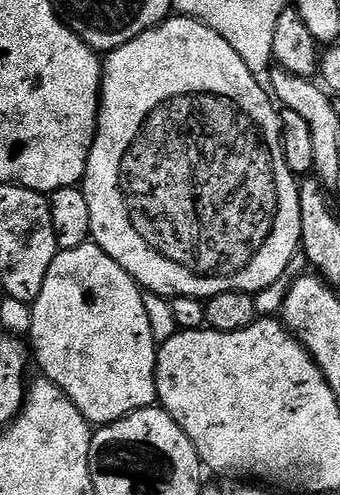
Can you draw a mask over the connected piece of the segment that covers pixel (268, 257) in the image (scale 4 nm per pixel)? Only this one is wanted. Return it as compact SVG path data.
M170 17L165 22L160 23L159 26L152 27L150 31L144 31L139 37L127 41L127 45L117 47L114 51L110 51L104 56L101 68L101 111L97 115L97 132L89 150L89 160L87 161L87 169L85 170L83 180L83 190L87 197L87 205L91 208L91 239L96 246L102 247L146 292L153 292L164 297L195 297L202 301L215 297L219 293L227 293L228 291L256 293L267 289L267 285L275 285L275 281L286 278L291 261L298 255L301 246L299 179L298 176L293 174L292 169L290 169L283 157L283 149L281 148L281 117L278 108L275 106L270 92L266 90L263 83L263 88L261 88L261 83L257 79L260 78L258 78L254 71L247 69L247 65L243 65L243 57L239 57L239 53L235 53L235 49L231 49L231 45L227 45L227 41L223 41L223 37L219 37L219 33L215 33L210 27L203 25L199 20L188 17Z

